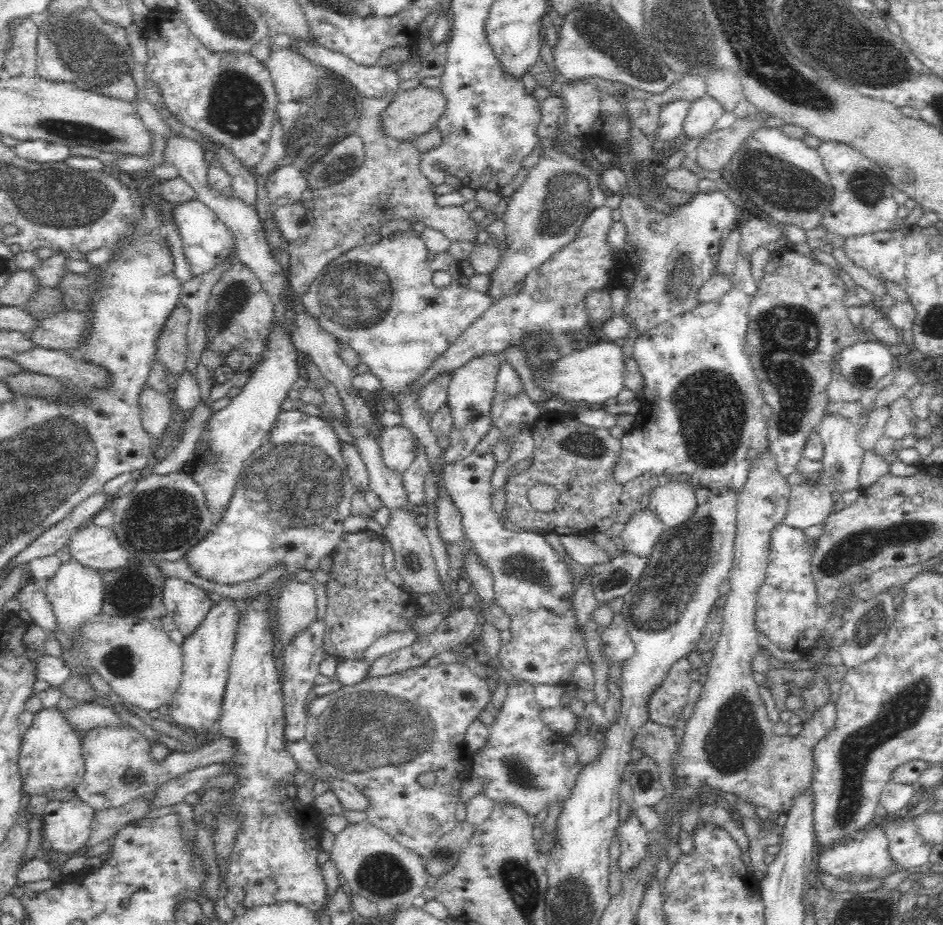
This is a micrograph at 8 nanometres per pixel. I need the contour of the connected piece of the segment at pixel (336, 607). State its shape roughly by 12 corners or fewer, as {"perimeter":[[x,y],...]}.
{"perimeter":[[366,528],[331,552],[324,650],[360,660],[419,616]]}

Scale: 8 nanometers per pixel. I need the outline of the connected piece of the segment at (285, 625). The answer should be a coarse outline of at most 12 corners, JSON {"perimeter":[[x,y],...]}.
{"perimeter":[[287,580],[276,600],[285,649],[314,622],[312,583]]}

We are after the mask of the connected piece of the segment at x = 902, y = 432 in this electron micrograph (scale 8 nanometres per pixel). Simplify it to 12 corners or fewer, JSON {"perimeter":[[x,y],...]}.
{"perimeter":[[902,395],[888,405],[883,435],[895,440],[915,433],[911,400]]}

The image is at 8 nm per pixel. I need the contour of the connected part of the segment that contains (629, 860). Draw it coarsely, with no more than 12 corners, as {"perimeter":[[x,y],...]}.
{"perimeter":[[635,815],[618,829],[624,873],[644,858],[650,832]]}

